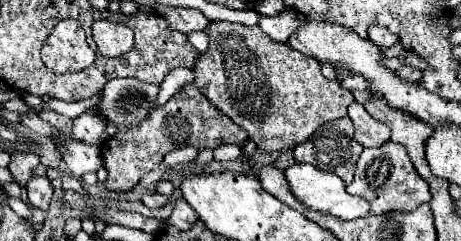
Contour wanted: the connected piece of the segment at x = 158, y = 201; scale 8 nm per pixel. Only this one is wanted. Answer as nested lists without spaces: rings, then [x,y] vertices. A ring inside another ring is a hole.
[[[153,192],[153,194],[143,194],[143,196],[141,196],[141,202],[143,202],[147,208],[151,208],[151,210],[165,206],[167,200],[169,200],[169,198],[165,198],[165,196],[157,194],[157,192]]]

